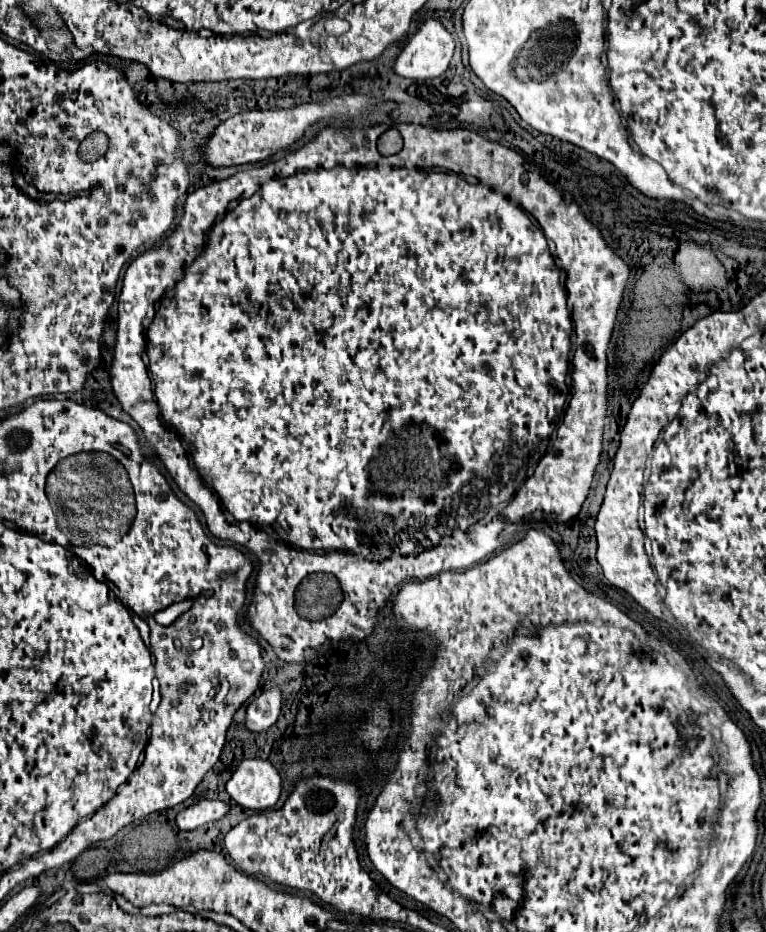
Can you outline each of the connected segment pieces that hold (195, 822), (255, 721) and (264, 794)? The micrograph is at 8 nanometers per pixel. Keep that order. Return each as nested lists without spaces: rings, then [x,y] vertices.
[[[201,799],[201,801],[189,805],[187,809],[183,809],[183,811],[177,815],[177,825],[179,825],[179,829],[183,829],[183,831],[191,831],[191,829],[197,829],[197,827],[201,827],[201,825],[205,825],[205,823],[219,821],[219,819],[223,819],[227,813],[229,813],[229,805],[227,805],[227,803]]]
[[[273,687],[263,691],[247,705],[247,727],[255,733],[267,731],[281,715],[281,689]]]
[[[245,759],[227,781],[227,793],[245,809],[265,811],[281,795],[281,777],[269,761]]]

